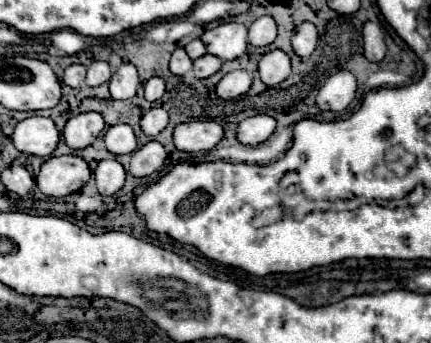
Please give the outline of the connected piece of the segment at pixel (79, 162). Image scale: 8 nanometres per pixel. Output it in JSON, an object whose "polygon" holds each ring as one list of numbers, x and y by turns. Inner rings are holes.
{"polygon":[[77,155,51,157,41,165,37,187,49,197,65,197,79,191,91,177,89,165]]}

